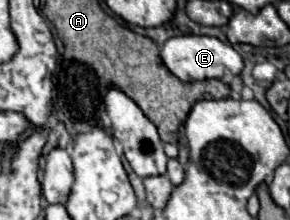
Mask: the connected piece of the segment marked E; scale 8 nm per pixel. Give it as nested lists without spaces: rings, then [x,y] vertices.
[[[175,35],[163,43],[161,59],[165,67],[181,81],[221,79],[225,69],[233,71],[235,75],[239,75],[243,69],[241,55],[229,43],[223,43],[217,37],[209,37],[209,35]]]

